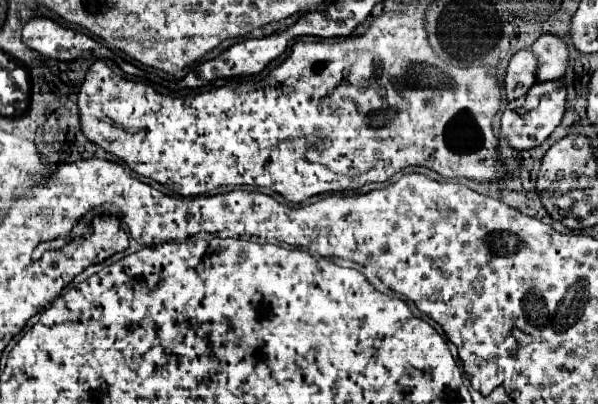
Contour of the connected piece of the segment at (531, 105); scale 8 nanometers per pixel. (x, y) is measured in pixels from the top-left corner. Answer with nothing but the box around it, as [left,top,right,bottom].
[501,78,567,150]

